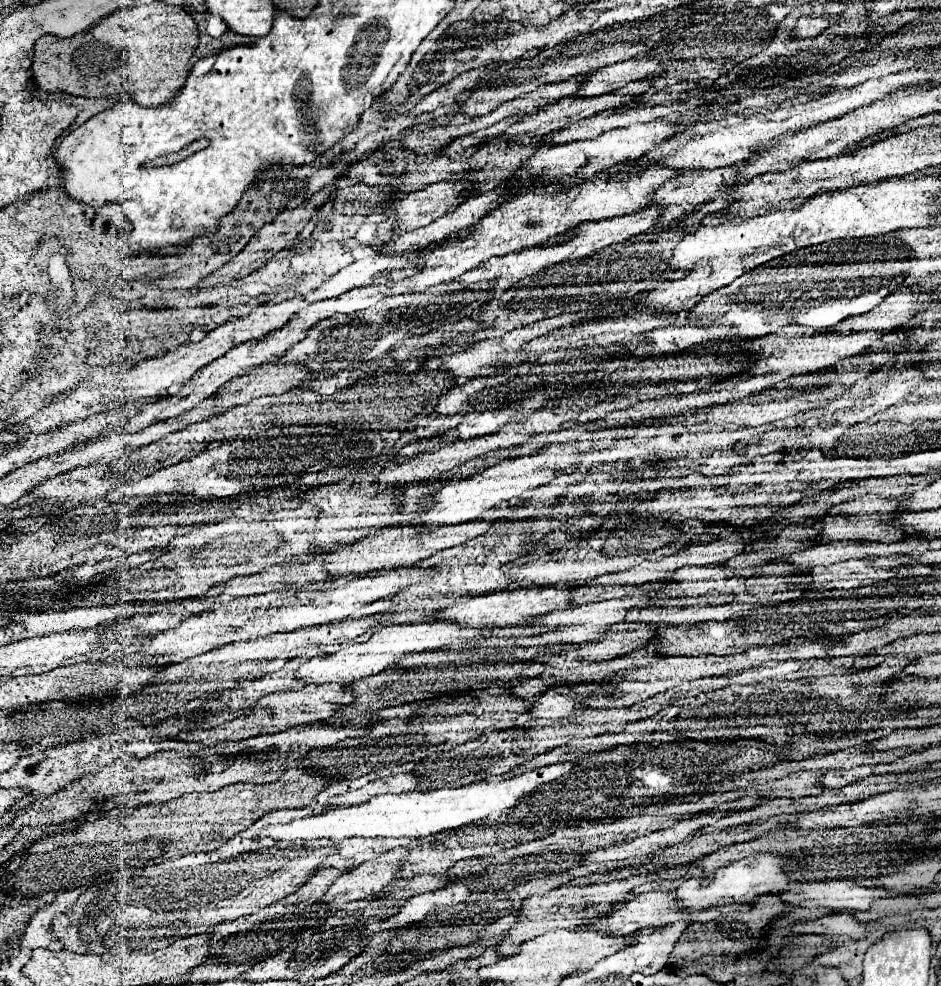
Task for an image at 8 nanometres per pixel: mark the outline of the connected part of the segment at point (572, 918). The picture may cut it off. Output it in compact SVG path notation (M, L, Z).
M685 867L671 868L659 873L648 873L646 875L631 876L621 881L611 881L601 884L587 886L567 886L549 891L543 895L533 895L522 901L522 909L517 916L517 922L513 924L511 930L507 930L507 940L503 940L497 950L503 956L511 956L519 952L519 946L535 936L541 936L545 932L558 929L572 930L578 926L587 925L590 920L605 914L612 904L628 902L634 898L630 893L634 887L648 881L657 879L675 880L685 875Z

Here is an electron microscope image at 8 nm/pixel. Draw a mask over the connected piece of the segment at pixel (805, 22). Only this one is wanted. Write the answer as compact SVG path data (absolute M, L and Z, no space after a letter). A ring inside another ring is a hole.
M799 18L797 28L793 30L795 38L809 38L821 34L825 28L829 28L831 22L825 18Z

